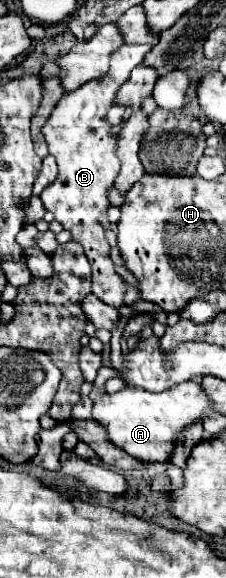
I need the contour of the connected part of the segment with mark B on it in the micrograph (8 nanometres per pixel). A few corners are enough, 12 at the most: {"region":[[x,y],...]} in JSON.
{"region":[[151,45],[67,91],[43,125],[59,175],[41,201],[83,245],[93,295],[123,305],[99,215],[121,165],[107,121]]}

